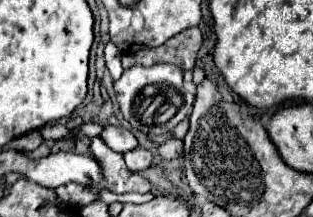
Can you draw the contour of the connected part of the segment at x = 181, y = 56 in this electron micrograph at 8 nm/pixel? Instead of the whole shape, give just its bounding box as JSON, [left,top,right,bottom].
[122,27,202,71]

